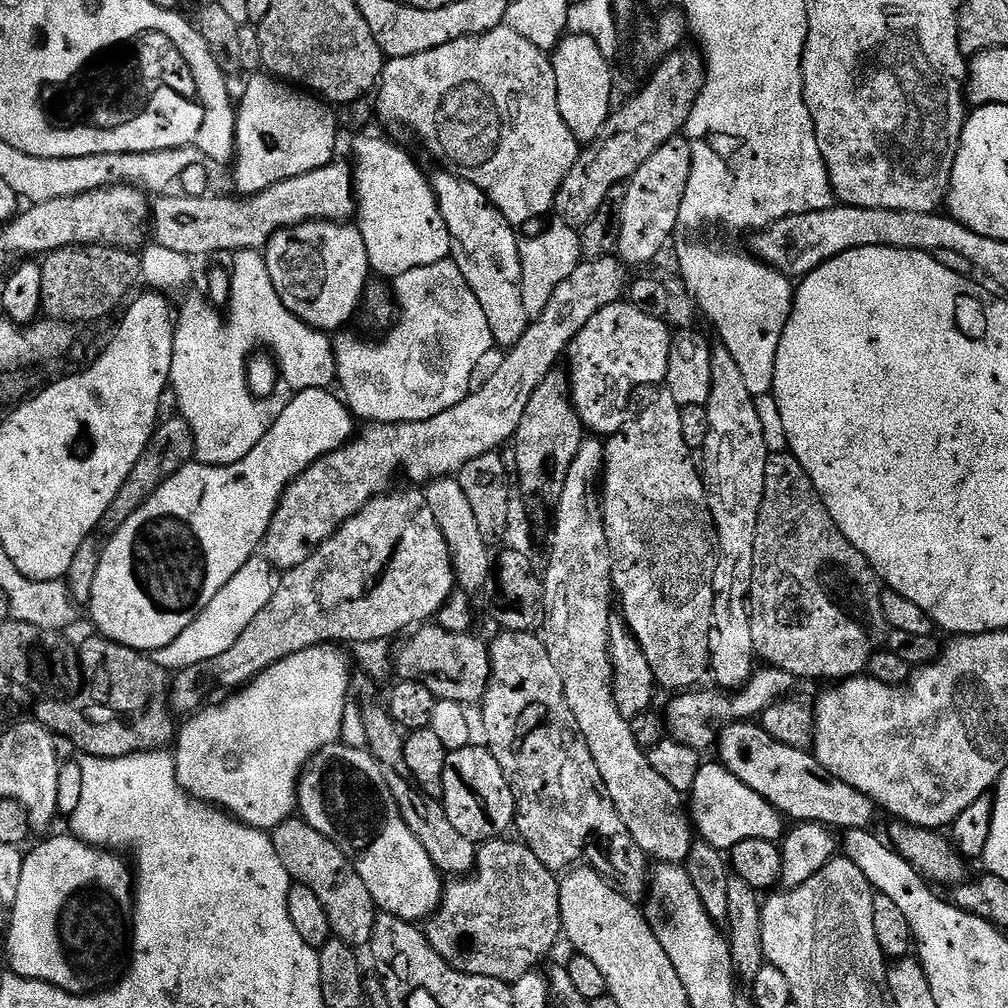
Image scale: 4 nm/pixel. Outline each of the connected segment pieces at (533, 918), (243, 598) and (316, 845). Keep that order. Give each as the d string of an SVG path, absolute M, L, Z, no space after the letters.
M525 851L523 855L513 860L508 856L496 856L485 864L483 861L475 869L476 881L473 884L452 882L449 888L447 885L442 903L434 919L427 925L426 939L454 971L477 977L484 982L505 980L505 985L511 986L523 976L535 973L539 969L536 967L551 954L552 947L562 940L560 886L557 877L542 870L538 858L532 852Z
M251 567L244 568L230 583L210 602L200 618L170 645L159 653L158 660L165 669L192 670L195 664L208 664L219 661L238 642L242 633L252 627L252 623L262 609L270 602L274 591L273 573L252 572Z
M284 826L275 833L274 851L280 857L288 875L297 885L309 888L318 898L328 919L333 937L352 948L367 949L372 943L372 935L378 923L378 909L370 898L366 886L358 878L355 867L331 840L325 840L319 832L308 828Z

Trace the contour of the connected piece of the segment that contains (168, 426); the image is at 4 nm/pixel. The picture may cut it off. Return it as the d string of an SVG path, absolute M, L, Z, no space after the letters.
M182 418L175 419L168 421L165 419L157 427L152 441L148 443L148 449L142 454L142 458L126 478L122 490L114 498L107 516L102 521L103 527L105 529L108 527L109 533L117 532L169 478L177 476L186 465L193 463L196 443L192 437L190 426Z

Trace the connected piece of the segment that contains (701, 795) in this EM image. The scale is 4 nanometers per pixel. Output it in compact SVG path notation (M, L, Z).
M720 762L705 763L701 767L692 787L690 799L692 799L690 820L694 825L695 835L709 849L715 849L721 854L727 853L741 840L776 842L785 835L785 821L780 813L759 797L754 790L748 789Z

